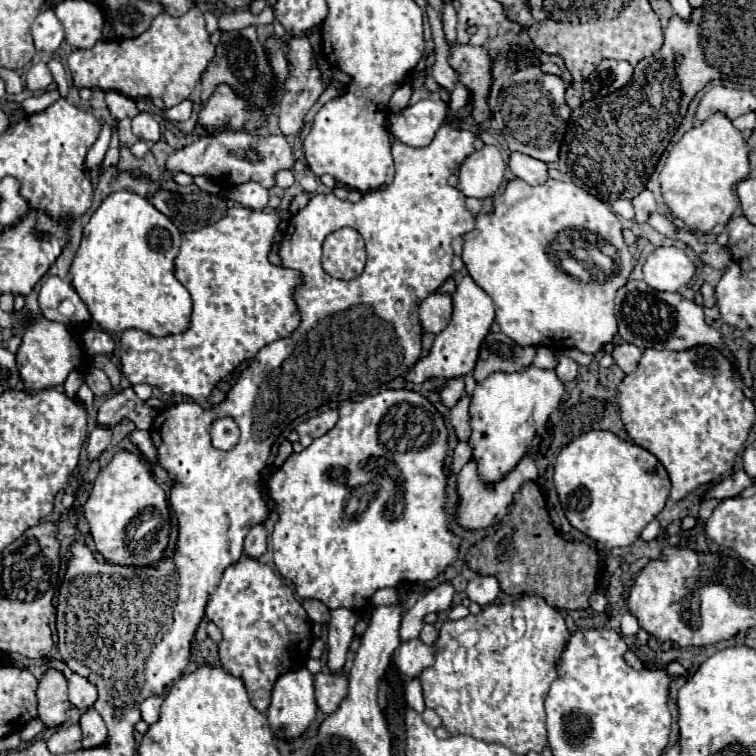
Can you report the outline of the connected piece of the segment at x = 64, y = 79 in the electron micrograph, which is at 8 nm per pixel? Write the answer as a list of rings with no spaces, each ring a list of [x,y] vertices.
[[[52,59],[52,61],[48,63],[48,69],[52,71],[53,80],[58,87],[60,95],[66,97],[69,91],[70,80],[62,63],[58,63],[58,61]]]

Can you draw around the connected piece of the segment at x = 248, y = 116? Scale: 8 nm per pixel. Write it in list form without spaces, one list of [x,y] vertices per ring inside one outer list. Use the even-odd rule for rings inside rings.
[[[220,85],[210,101],[202,107],[200,111],[200,123],[208,129],[214,131],[218,127],[224,129],[254,129],[258,127],[258,115],[248,109],[248,103],[238,97],[228,85]]]

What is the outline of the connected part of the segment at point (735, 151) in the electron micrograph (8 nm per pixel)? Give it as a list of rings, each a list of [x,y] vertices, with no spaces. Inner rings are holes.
[[[722,113],[712,115],[708,121],[694,125],[668,153],[666,165],[658,175],[662,199],[664,205],[672,211],[674,217],[682,219],[686,227],[694,233],[712,233],[712,229],[720,223],[728,223],[734,209],[738,207],[738,197],[734,193],[734,187],[738,181],[748,177],[748,143],[742,139],[742,133],[732,127],[730,119],[726,119]]]

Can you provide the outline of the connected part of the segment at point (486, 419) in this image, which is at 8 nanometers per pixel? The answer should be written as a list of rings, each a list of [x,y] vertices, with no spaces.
[[[528,367],[522,373],[492,373],[476,385],[470,401],[470,439],[478,477],[492,487],[504,479],[532,449],[532,439],[546,425],[550,413],[560,405],[564,383],[550,369]]]

